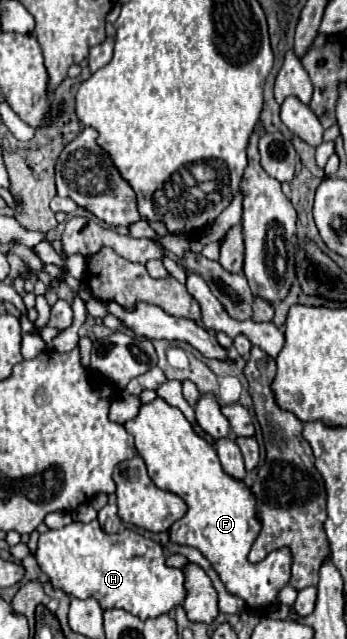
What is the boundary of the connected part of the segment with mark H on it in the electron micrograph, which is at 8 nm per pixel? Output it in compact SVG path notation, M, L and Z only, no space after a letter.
M97 520L89 524L71 522L65 528L39 536L35 560L53 588L63 588L65 594L81 600L95 598L103 610L121 608L141 620L167 614L171 608L183 604L185 598L183 572L165 564L157 542L143 538L131 528L107 534L99 528Z

